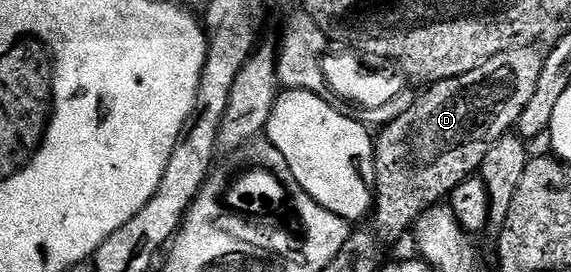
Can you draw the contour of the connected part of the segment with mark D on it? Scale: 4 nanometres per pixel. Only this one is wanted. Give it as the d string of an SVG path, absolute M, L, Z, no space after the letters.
M535 45L519 46L517 50L507 50L488 58L478 68L462 76L431 83L425 89L428 91L424 95L421 93L416 103L406 108L398 120L390 120L390 124L379 127L374 138L376 189L370 215L378 241L398 241L407 230L409 233L415 227L421 214L443 203L455 186L479 171L482 160L486 160L486 152L490 152L496 141L515 127L526 104L530 104L530 96L534 96L534 88L538 88L545 51L536 49L540 48Z

